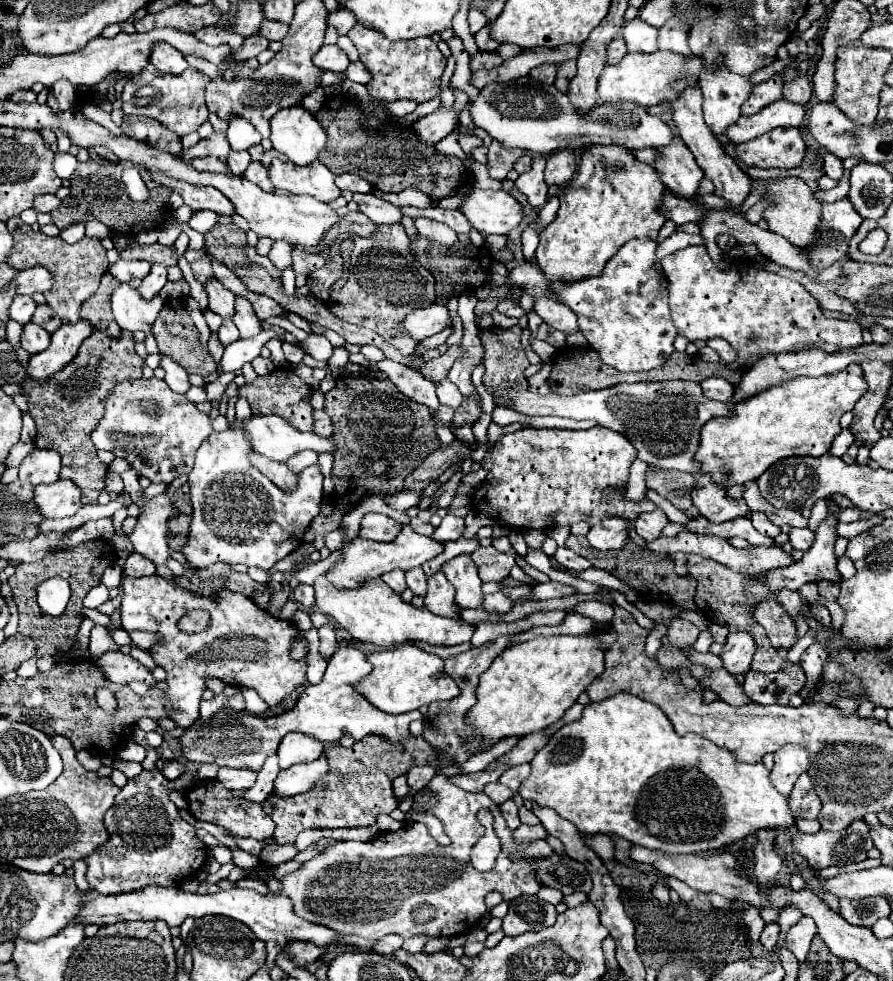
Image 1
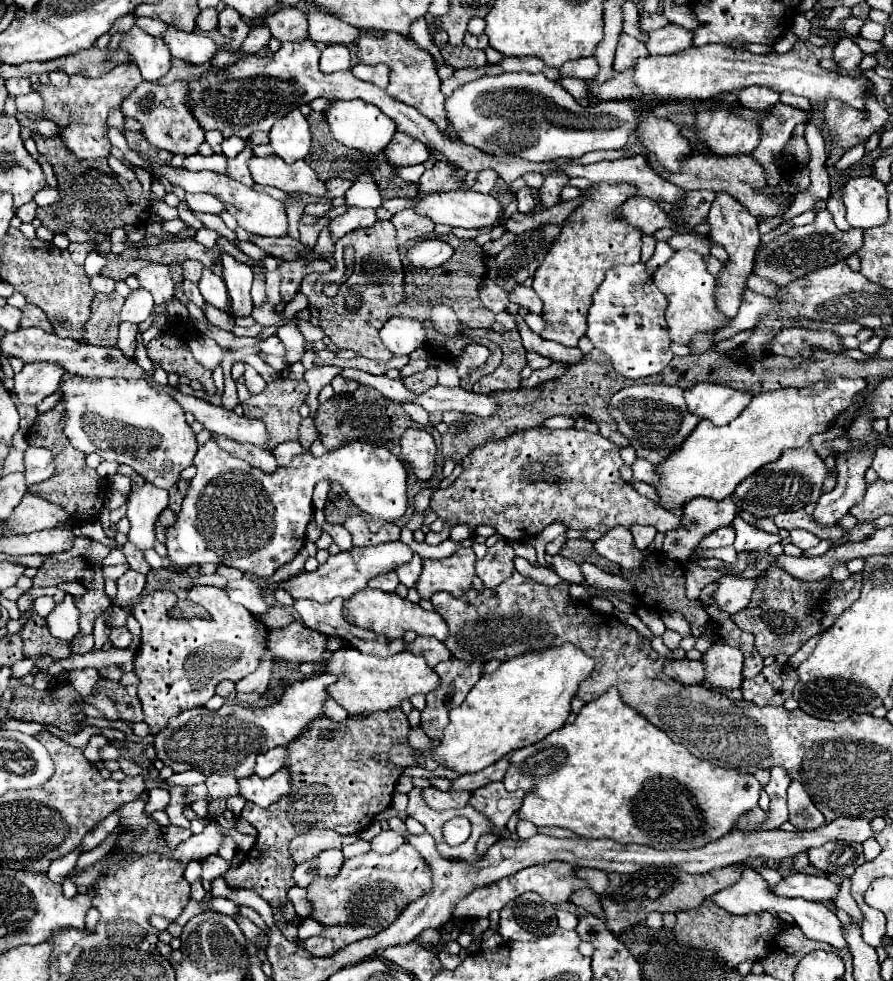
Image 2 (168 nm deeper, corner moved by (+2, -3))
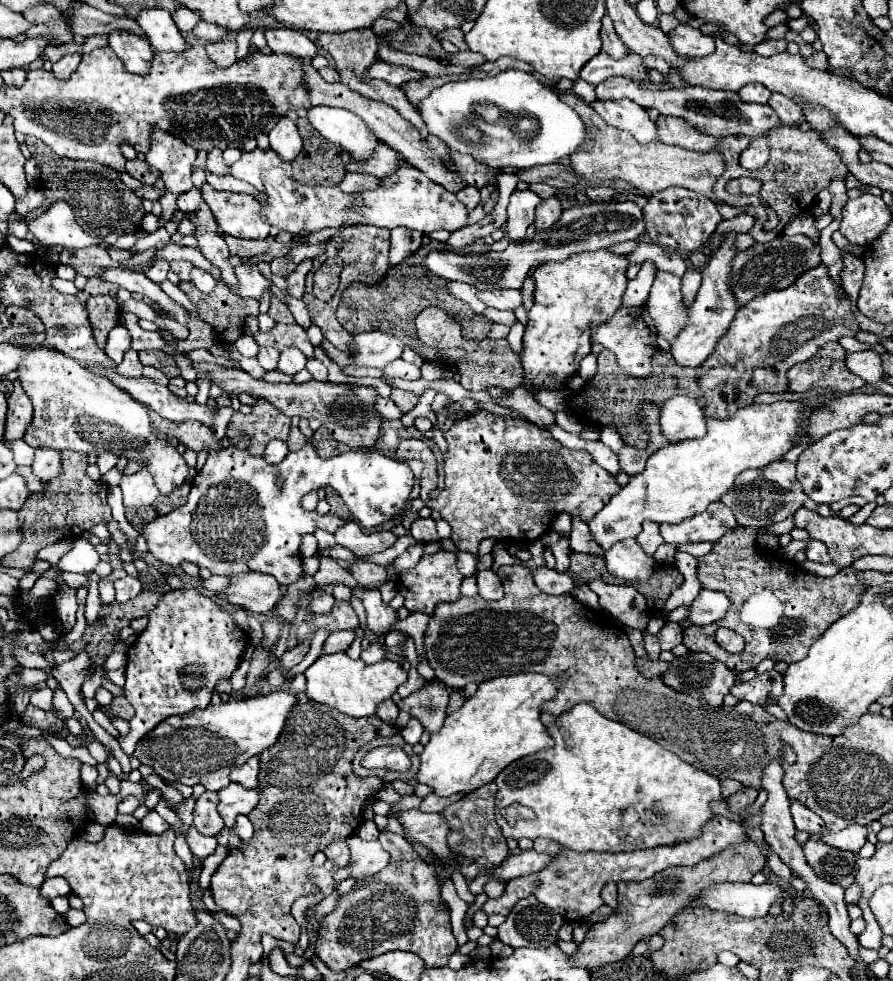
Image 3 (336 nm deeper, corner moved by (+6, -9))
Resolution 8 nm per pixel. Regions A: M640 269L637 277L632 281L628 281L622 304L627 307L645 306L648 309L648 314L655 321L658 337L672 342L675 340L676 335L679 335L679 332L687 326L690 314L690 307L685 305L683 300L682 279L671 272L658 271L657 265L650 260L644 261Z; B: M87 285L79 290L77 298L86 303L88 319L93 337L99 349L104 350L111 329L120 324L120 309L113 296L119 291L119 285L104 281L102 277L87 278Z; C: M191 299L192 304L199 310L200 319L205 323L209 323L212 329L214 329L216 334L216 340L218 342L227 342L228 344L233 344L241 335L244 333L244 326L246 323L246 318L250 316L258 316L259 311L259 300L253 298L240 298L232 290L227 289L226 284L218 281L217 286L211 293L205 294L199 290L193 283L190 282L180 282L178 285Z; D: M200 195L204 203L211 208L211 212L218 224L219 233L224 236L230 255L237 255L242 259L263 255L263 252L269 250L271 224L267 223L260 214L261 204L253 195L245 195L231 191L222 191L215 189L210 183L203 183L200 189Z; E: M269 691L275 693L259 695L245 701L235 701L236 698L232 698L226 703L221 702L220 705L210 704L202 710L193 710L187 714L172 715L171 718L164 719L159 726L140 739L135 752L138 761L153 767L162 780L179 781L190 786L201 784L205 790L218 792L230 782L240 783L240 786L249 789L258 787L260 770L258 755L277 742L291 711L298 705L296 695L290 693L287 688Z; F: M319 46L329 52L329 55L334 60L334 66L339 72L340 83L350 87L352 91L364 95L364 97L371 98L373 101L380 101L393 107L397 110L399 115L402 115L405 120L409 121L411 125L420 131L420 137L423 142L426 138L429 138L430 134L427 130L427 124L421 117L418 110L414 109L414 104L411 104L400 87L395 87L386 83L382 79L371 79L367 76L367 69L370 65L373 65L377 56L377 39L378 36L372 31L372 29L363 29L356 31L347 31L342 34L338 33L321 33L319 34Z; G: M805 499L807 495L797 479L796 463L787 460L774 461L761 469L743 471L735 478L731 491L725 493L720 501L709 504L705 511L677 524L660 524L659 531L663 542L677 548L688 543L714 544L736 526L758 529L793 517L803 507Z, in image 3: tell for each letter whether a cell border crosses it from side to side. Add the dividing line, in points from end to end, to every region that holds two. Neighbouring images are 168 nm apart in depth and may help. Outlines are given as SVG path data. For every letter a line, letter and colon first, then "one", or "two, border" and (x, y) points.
A: two, border (657, 270), (646, 300), (643, 303), (644, 305)
B: two, border (112, 296), (93, 295), (86, 302)
C: one
D: two, border (223, 235), (225, 233), (236, 237), (266, 240)
E: two, border (257, 756), (252, 756), (241, 765), (235, 766), (229, 772), (230, 781)
F: one
G: two, border (720, 502), (729, 509), (738, 525)

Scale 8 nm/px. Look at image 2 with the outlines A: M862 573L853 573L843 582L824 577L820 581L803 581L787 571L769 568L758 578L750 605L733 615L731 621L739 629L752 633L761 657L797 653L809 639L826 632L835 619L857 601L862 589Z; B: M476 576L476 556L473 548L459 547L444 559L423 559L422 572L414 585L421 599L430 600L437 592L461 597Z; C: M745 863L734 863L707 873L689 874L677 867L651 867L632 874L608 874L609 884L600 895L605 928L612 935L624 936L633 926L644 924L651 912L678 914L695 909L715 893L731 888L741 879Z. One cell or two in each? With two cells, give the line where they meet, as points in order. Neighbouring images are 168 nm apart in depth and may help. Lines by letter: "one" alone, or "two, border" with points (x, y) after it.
A: one
B: one
C: one

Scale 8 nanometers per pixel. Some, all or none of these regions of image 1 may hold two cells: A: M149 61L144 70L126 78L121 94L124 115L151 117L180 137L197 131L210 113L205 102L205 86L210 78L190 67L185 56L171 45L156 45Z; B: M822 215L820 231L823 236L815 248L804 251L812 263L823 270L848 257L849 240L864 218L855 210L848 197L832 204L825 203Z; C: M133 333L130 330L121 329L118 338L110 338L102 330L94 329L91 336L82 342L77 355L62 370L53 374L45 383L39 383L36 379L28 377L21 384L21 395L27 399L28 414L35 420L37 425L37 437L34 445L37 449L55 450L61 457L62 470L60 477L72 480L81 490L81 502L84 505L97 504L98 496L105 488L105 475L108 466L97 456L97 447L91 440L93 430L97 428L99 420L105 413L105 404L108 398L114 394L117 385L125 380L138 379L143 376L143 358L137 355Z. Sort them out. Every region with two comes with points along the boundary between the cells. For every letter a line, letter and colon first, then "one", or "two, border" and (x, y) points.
A: two, border (150, 62), (162, 73), (183, 73), (190, 67)
B: one
C: one

